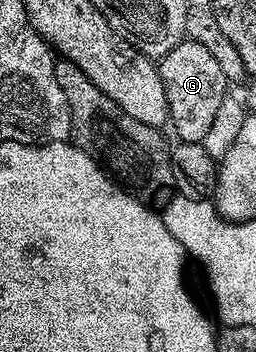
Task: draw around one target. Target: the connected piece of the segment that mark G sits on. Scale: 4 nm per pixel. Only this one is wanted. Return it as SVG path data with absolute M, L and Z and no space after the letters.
M184 40L162 57L157 67L168 100L169 125L174 126L178 133L177 141L182 144L200 144L204 136L208 136L208 128L212 128L212 120L228 96L228 80L224 72L220 72L220 64L216 64L212 52L208 52L204 44Z

